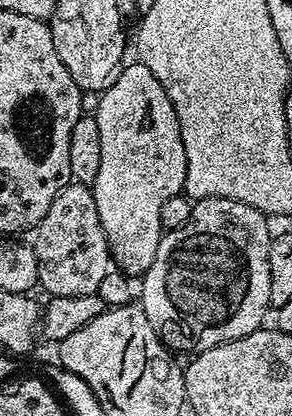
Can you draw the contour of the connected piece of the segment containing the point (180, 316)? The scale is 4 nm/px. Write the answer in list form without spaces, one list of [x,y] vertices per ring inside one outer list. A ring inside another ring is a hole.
[[[209,196],[193,204],[191,218],[187,218],[183,226],[170,228],[162,235],[159,250],[155,250],[155,262],[151,262],[144,274],[139,303],[147,314],[147,322],[151,322],[166,348],[174,353],[196,354],[211,350],[211,346],[243,338],[266,323],[265,311],[271,308],[271,270],[267,270],[271,231],[268,223],[265,213],[243,202]]]

